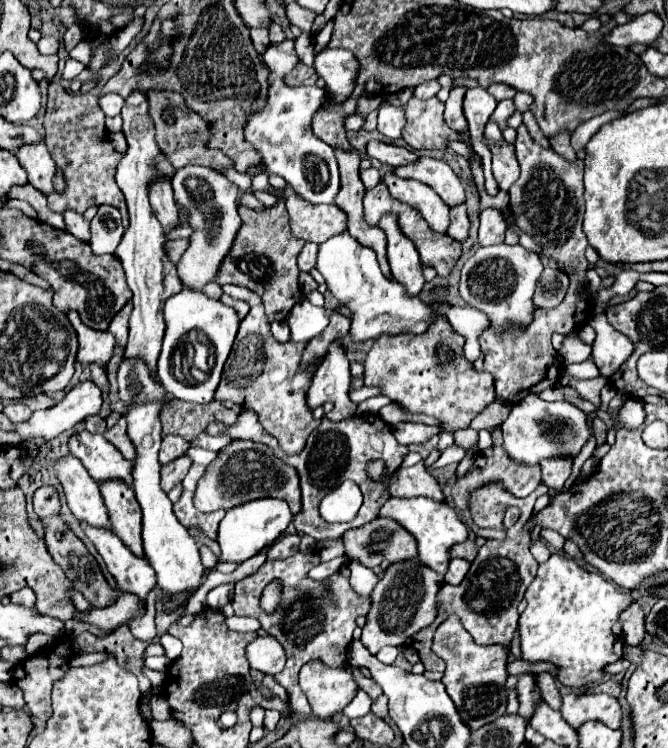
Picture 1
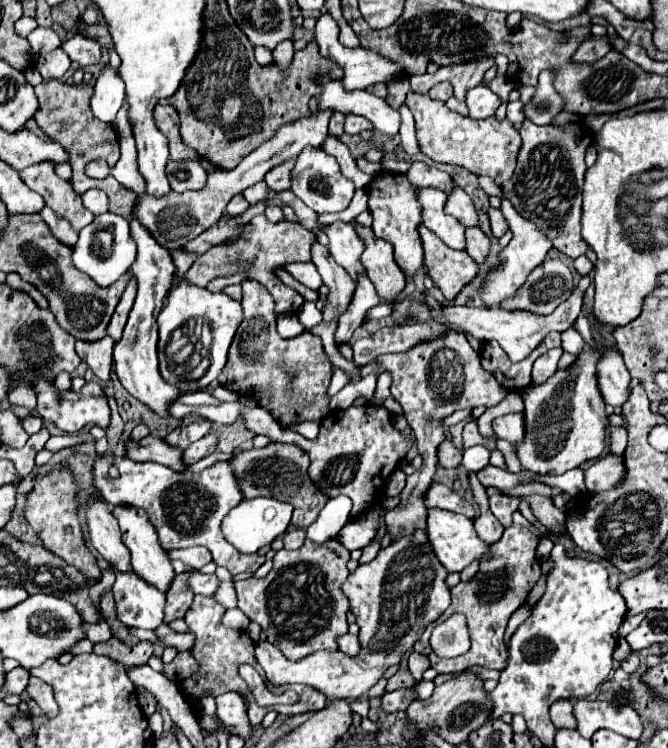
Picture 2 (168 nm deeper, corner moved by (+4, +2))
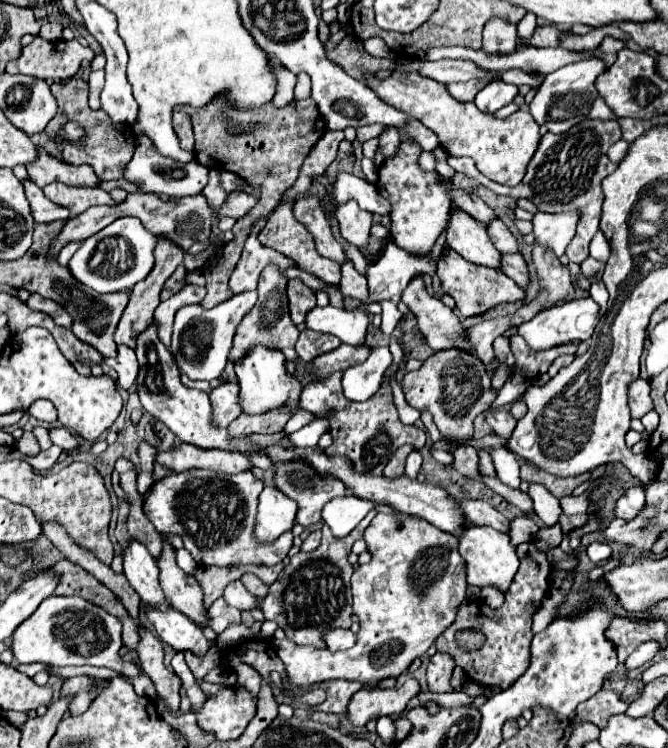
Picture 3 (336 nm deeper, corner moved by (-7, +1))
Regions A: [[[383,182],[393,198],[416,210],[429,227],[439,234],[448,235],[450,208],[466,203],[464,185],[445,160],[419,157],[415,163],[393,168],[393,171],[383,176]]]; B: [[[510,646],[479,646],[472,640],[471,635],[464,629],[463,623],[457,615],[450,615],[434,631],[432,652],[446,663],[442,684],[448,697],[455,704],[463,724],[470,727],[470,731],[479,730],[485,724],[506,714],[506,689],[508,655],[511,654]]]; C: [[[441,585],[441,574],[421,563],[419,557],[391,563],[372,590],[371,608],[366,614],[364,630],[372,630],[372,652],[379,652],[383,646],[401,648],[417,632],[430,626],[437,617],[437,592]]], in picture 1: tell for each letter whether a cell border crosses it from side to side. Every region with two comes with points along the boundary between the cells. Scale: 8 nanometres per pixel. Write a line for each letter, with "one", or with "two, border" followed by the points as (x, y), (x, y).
A: two, border (392, 172), (403, 179), (415, 179), (425, 183), (435, 191), (449, 208)
B: one
C: one

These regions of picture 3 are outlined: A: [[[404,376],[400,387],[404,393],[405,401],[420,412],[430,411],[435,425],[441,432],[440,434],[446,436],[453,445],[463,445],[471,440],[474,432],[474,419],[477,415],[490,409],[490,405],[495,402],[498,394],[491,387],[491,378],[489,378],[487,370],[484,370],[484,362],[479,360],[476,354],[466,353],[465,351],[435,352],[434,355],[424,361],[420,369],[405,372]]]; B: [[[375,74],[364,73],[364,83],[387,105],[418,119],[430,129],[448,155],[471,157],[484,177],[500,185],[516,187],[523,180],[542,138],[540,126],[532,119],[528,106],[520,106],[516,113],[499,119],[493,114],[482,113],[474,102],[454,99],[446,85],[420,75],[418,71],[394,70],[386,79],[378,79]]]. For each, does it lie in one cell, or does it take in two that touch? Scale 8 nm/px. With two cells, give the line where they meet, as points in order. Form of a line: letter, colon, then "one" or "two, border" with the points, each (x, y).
A: one
B: one

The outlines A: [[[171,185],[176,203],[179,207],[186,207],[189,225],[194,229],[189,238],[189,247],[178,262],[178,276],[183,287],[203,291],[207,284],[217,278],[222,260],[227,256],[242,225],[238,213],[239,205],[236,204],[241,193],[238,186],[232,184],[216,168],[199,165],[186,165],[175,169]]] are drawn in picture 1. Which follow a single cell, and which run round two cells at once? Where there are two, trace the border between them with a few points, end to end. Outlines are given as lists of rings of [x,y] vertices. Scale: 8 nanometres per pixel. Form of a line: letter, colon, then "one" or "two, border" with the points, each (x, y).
A: one

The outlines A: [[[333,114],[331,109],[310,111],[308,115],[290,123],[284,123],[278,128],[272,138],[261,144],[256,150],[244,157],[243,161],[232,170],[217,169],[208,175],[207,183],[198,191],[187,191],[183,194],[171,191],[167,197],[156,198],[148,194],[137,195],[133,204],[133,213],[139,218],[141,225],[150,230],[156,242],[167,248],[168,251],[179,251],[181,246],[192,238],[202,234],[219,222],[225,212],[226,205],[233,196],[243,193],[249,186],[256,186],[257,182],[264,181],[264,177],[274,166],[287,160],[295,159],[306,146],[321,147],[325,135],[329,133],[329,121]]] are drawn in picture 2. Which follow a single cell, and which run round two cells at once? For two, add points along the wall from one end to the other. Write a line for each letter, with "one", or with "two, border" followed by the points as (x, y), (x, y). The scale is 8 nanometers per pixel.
A: one

